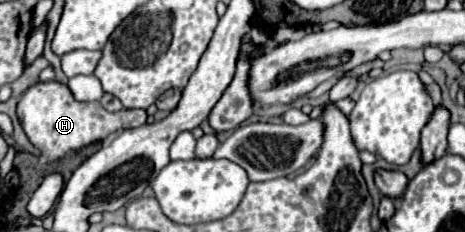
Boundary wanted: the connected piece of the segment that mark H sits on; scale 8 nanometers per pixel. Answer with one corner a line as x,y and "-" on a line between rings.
52,80
38,82
22,94
18,102
18,118
26,136
42,152
42,156
66,156
82,146
104,140
110,132
146,124
146,110
108,112
100,106
100,102
78,102
66,84

